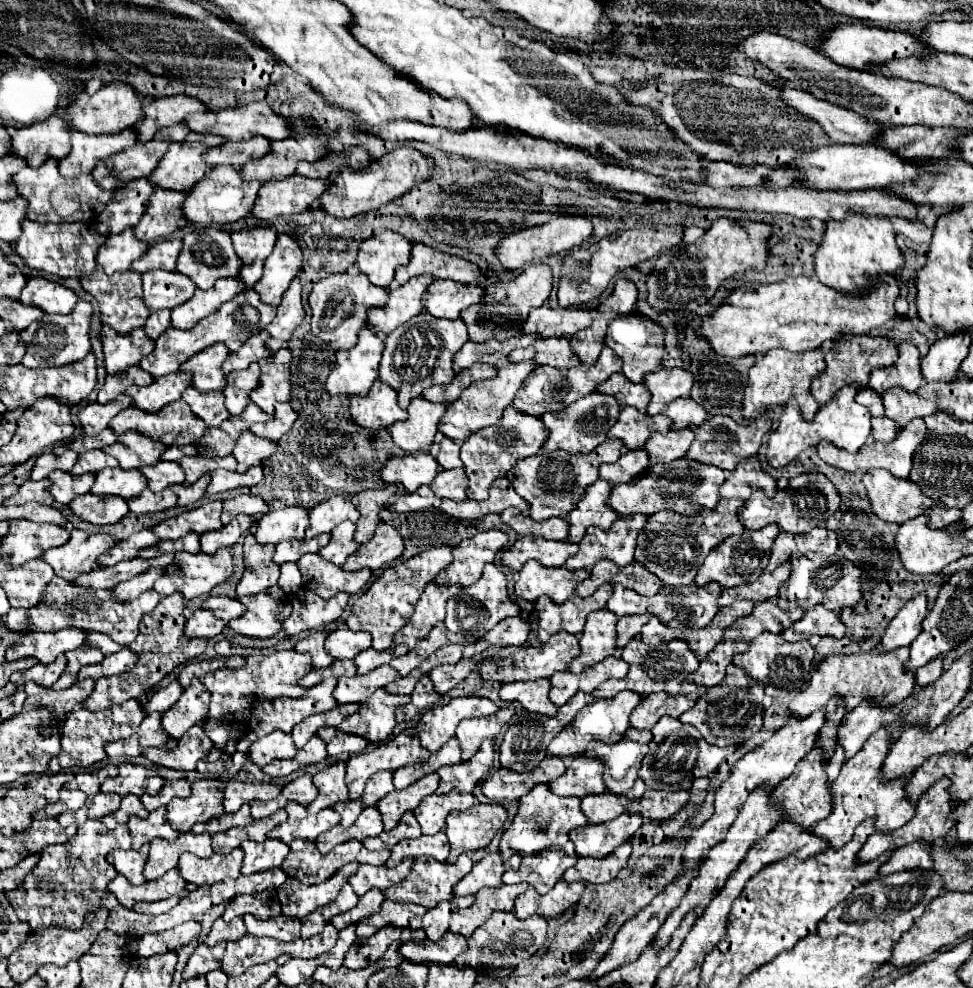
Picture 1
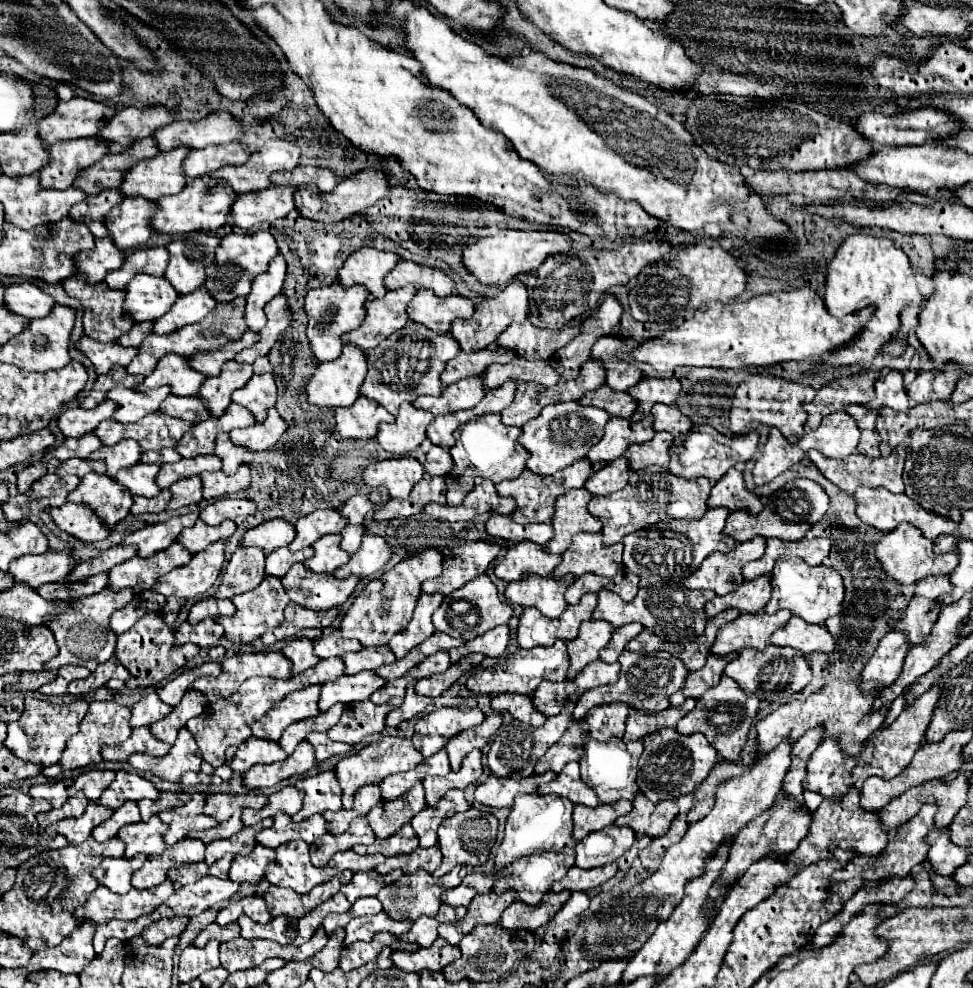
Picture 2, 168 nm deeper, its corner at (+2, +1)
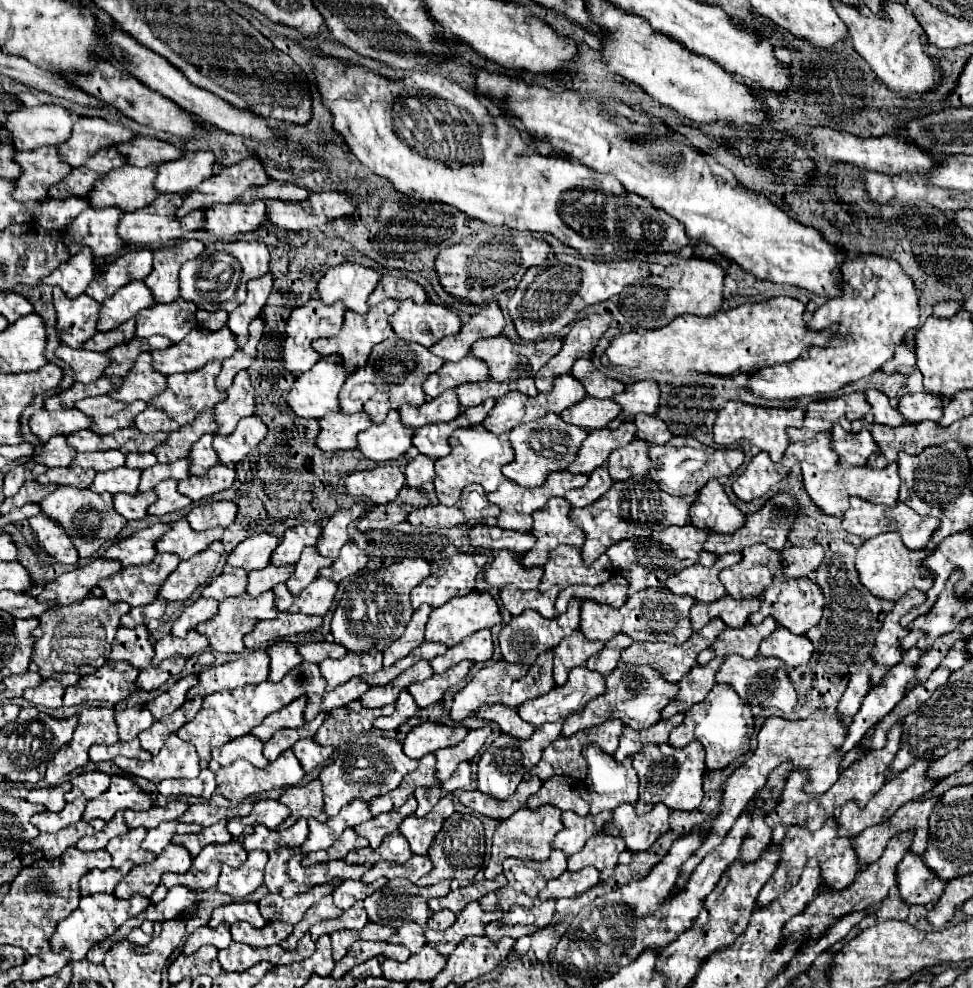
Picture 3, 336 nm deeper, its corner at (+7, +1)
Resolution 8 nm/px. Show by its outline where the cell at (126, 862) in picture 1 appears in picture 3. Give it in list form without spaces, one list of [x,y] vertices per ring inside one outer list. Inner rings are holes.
[[[125,862],[121,868],[107,868],[107,870],[89,870],[89,874],[85,874],[81,878],[81,894],[97,894],[97,892],[105,892],[105,894],[113,894],[117,884],[121,882],[121,878],[131,870],[133,862]]]

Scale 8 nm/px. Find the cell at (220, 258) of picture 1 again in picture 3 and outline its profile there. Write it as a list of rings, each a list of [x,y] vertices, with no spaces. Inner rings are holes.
[[[181,240],[175,246],[167,248],[157,248],[153,252],[153,272],[149,278],[145,278],[145,284],[153,290],[153,296],[157,302],[173,302],[179,296],[179,268],[183,262],[197,258],[203,252],[203,242],[199,240]]]

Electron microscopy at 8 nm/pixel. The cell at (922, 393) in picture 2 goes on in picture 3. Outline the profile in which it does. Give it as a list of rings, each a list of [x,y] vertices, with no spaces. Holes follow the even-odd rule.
[[[917,392],[917,394],[905,394],[899,400],[899,412],[905,416],[907,422],[921,422],[921,420],[939,420],[943,414],[943,398],[929,394],[929,392]]]

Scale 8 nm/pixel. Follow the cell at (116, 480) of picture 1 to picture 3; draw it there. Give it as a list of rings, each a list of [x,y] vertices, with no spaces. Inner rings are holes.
[[[59,486],[53,494],[49,494],[45,498],[45,502],[41,502],[41,510],[43,510],[43,514],[51,516],[53,520],[61,522],[61,526],[65,526],[65,530],[69,530],[69,536],[73,538],[73,544],[79,550],[79,558],[93,556],[107,540],[113,540],[127,522],[113,508],[113,494],[109,494],[109,492],[95,494],[89,488],[79,490],[73,486]]]

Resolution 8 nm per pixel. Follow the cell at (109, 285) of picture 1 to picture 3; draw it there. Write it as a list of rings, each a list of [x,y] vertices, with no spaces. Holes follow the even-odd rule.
[[[53,286],[53,302],[57,306],[57,330],[65,344],[81,348],[89,338],[97,334],[101,304],[91,296],[81,294],[71,300],[59,286]]]

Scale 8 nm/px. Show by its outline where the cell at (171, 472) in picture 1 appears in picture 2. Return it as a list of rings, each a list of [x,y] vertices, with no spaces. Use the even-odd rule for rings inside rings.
[[[134,464],[126,470],[120,470],[114,480],[120,482],[122,486],[126,486],[134,496],[146,496],[146,498],[154,498],[154,494],[160,492],[160,488],[156,486],[156,474],[158,474],[158,466],[156,464]]]

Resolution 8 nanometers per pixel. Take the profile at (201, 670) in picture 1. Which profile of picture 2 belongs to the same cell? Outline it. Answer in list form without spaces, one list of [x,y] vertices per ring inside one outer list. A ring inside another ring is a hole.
[[[202,664],[202,666],[198,666],[198,668],[192,668],[192,670],[186,670],[186,672],[182,672],[180,676],[176,676],[174,680],[170,680],[170,682],[166,682],[162,688],[158,688],[158,698],[162,700],[162,702],[168,702],[168,706],[176,706],[180,700],[182,700],[182,696],[190,690],[190,686],[192,686],[192,682],[194,680],[198,680],[198,678],[204,678],[204,676],[214,676],[216,672],[218,672],[218,664]]]

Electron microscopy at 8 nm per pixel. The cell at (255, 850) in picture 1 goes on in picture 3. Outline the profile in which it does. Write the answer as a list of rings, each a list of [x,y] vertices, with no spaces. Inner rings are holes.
[[[263,850],[249,852],[249,858],[239,868],[223,866],[217,890],[229,894],[233,898],[245,898],[257,886],[263,884],[263,868],[267,862],[267,854]]]

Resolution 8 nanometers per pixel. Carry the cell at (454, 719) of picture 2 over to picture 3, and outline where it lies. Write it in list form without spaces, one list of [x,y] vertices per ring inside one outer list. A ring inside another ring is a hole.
[[[423,722],[419,726],[415,726],[405,742],[403,742],[403,750],[409,758],[421,758],[425,754],[431,754],[439,748],[447,748],[447,746],[455,746],[459,744],[465,736],[467,736],[469,728],[465,726],[447,726],[447,724],[439,724],[439,722]]]

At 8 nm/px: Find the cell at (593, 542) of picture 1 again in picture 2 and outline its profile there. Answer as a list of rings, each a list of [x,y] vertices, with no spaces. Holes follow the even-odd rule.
[[[574,534],[570,548],[564,552],[562,562],[556,566],[552,576],[582,576],[592,572],[604,578],[612,578],[614,574],[624,570],[620,550],[620,544],[602,546],[602,534]]]

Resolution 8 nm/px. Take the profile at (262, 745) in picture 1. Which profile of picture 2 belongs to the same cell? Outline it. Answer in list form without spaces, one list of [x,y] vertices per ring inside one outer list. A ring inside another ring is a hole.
[[[250,736],[246,742],[242,742],[242,746],[238,746],[236,754],[232,756],[232,760],[228,762],[228,766],[236,772],[242,774],[248,768],[252,768],[254,764],[274,764],[274,762],[282,762],[286,758],[286,754],[282,754],[284,750],[270,740],[260,740]]]

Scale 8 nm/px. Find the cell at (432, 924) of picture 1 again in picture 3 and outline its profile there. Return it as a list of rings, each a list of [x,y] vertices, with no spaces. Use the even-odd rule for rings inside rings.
[[[405,922],[401,928],[397,928],[397,932],[387,942],[401,944],[401,946],[409,948],[411,952],[417,952],[417,950],[421,950],[421,946],[425,946],[423,932],[425,932],[425,928],[419,926],[417,922]]]

